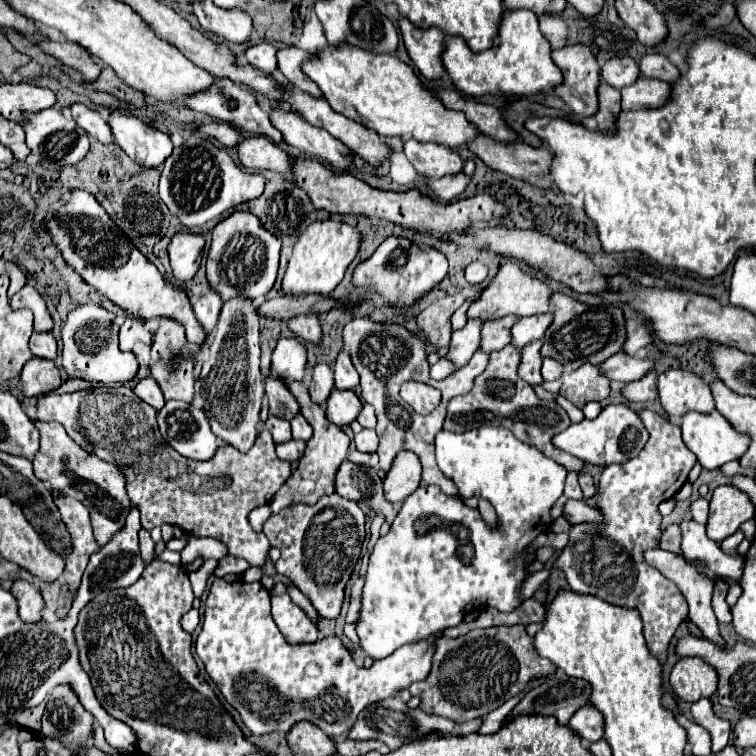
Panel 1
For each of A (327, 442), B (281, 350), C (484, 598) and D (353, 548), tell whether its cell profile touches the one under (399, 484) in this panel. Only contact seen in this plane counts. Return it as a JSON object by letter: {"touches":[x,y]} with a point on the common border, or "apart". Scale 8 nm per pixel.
{"A":"apart","B":"apart","C":{"touches":[411,493]},"D":"apart"}

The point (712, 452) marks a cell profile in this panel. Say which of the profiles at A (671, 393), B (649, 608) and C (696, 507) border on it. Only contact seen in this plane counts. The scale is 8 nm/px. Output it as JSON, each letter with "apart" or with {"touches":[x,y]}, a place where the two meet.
{"A":{"touches":[696,411]},"B":{"touches":[686,445]},"C":"apart"}

